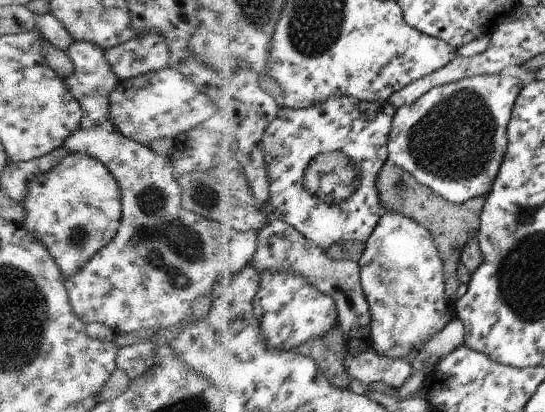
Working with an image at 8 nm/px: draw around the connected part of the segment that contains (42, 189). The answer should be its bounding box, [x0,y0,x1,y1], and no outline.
[21,152,122,280]

